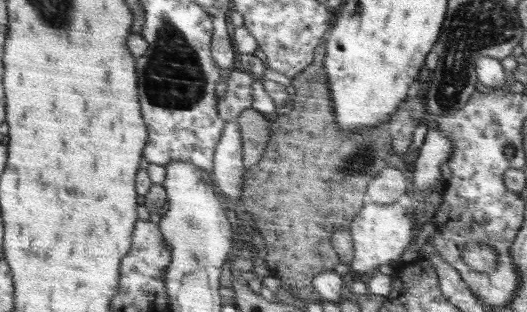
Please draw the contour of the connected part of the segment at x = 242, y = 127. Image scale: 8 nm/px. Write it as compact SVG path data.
M252 107L241 112L237 117L237 123L241 134L243 167L251 169L261 161L264 148L268 142L268 126L270 122L262 116L261 111Z

